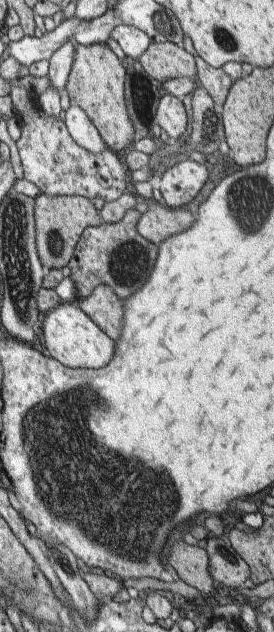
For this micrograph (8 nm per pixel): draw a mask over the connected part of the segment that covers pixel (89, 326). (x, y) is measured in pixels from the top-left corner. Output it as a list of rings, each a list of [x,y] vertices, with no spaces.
[[[61,302],[43,314],[41,319],[40,348],[45,348],[52,358],[69,368],[104,367],[112,358],[114,343],[93,321],[72,302]]]

